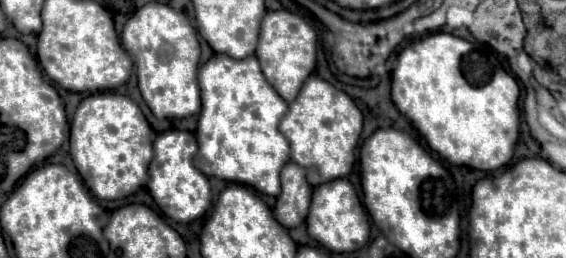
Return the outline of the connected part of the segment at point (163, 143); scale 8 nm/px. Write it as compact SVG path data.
M168 130L158 134L154 142L154 160L150 164L150 180L148 180L148 190L158 204L158 208L172 218L174 222L194 222L203 217L210 209L212 203L212 192L208 178L198 172L192 166L192 158L198 150L196 138L190 132L180 132L180 130Z

